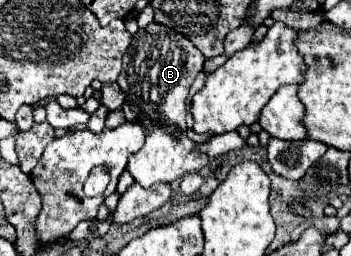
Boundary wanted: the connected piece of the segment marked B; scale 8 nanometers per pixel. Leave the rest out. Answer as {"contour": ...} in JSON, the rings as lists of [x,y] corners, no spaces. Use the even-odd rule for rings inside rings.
{"contour":[[[151,21],[145,29],[139,29],[131,39],[129,51],[125,51],[117,83],[125,93],[125,103],[147,131],[143,147],[129,157],[127,169],[145,189],[155,183],[173,183],[175,179],[199,171],[209,163],[207,153],[201,153],[197,143],[185,135],[187,93],[195,77],[201,73],[203,63],[205,57],[185,35],[155,21]]]}

